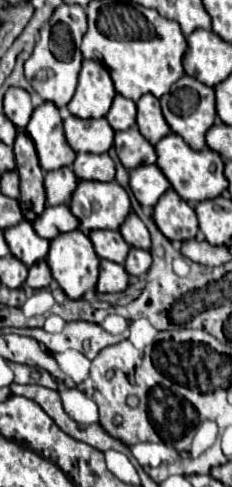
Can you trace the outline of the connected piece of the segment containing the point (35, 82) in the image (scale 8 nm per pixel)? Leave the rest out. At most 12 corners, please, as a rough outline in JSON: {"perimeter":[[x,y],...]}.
{"perimeter":[[52,23],[44,25],[24,63],[34,91],[58,107],[70,103],[82,53],[70,61],[52,49]]}

